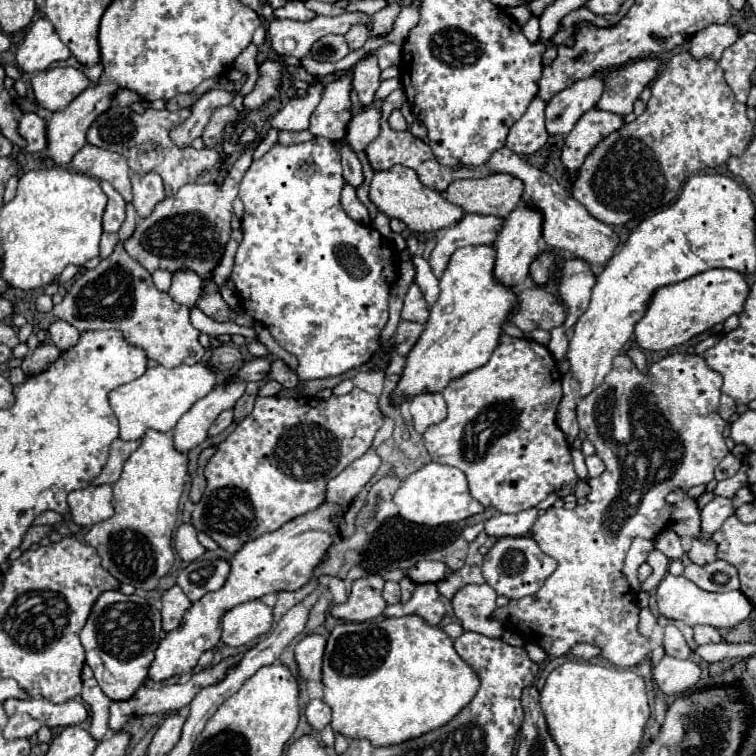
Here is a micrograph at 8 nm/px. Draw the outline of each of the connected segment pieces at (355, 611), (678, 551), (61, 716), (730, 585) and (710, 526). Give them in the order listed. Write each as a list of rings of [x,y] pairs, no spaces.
[[[368,575],[356,579],[352,583],[352,591],[342,605],[332,605],[330,613],[336,619],[344,621],[368,621],[382,615],[386,601],[382,599],[384,577],[382,575]]]
[[[668,527],[664,531],[660,531],[660,535],[656,535],[654,547],[658,551],[662,551],[670,561],[684,557],[684,549],[680,545],[680,537],[672,529],[668,529]]]
[[[8,699],[4,703],[8,725],[4,729],[6,739],[32,737],[40,727],[68,727],[80,725],[88,719],[88,711],[80,701],[66,701],[54,705],[46,699]]]
[[[714,561],[708,565],[686,565],[684,577],[688,577],[692,583],[696,583],[704,591],[714,591],[714,593],[726,593],[732,589],[738,589],[738,573],[736,569],[726,563],[726,561]]]
[[[714,497],[704,509],[702,509],[702,533],[710,535],[724,523],[726,517],[734,515],[736,509],[732,505],[732,499],[728,497]]]

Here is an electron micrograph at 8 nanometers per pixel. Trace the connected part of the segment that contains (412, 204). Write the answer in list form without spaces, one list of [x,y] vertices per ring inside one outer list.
[[[394,165],[392,169],[374,173],[374,179],[370,183],[370,201],[390,219],[400,219],[402,223],[406,223],[406,227],[414,233],[438,231],[458,223],[464,217],[462,207],[448,203],[440,193],[424,187],[412,169],[402,165]]]

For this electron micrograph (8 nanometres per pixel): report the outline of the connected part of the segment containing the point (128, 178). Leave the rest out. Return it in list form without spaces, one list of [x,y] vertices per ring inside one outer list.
[[[84,145],[72,159],[72,167],[78,173],[86,173],[90,177],[108,181],[124,199],[126,203],[132,203],[132,175],[144,175],[134,173],[124,155],[112,153],[94,145]]]

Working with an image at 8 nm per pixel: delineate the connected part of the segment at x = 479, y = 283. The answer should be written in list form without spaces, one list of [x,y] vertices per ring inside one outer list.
[[[470,245],[470,247],[456,249],[452,253],[450,263],[440,279],[438,301],[430,307],[430,317],[426,321],[426,327],[424,327],[420,339],[416,341],[416,347],[412,347],[412,351],[406,357],[406,367],[404,367],[402,379],[394,391],[396,403],[402,403],[406,397],[414,397],[424,391],[442,391],[448,385],[448,381],[452,381],[472,369],[482,367],[490,359],[492,351],[498,345],[498,337],[502,335],[500,327],[506,321],[506,317],[510,315],[512,305],[516,303],[514,291],[506,289],[492,277],[494,257],[496,257],[496,251],[490,245]]]

